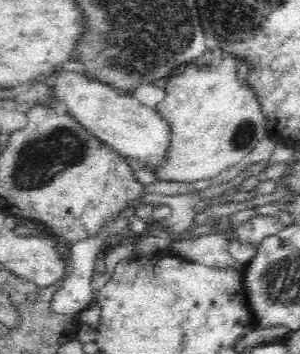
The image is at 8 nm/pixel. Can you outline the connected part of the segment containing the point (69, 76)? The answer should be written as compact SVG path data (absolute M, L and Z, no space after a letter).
M60 67L55 68L49 81L55 99L64 102L67 113L73 115L87 131L105 144L106 149L124 157L139 158L149 166L165 161L171 142L171 127L157 108L147 107L127 92L93 80L79 69L63 72Z

